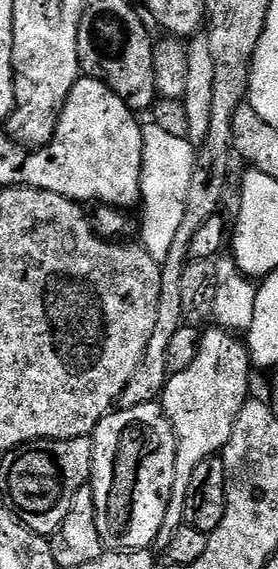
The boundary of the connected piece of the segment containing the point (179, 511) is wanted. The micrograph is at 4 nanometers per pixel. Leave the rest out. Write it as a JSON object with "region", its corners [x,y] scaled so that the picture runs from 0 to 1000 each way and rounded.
{"region":[[[795,576],[741,580],[719,598],[719,619],[705,619],[705,633],[662,647],[662,654],[615,657],[586,682],[576,712],[597,736],[619,745],[633,766],[633,837],[619,872],[604,886],[604,900],[590,907],[590,921],[568,937],[565,958],[590,963],[604,949],[619,949],[619,935],[662,921],[669,909],[669,873],[676,851],[691,844],[691,830],[719,822],[752,805],[773,803],[820,780],[820,766],[835,766],[835,752],[863,721],[903,698],[899,687],[899,619],[881,599],[831,582]]]}

